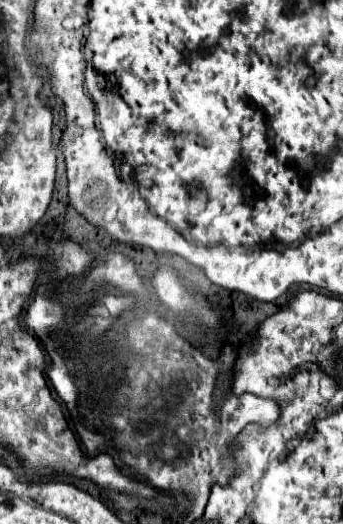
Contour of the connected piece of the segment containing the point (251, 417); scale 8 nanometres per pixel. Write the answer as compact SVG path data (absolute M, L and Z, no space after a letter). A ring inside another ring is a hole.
M241 395L239 403L245 403L245 421L237 423L237 427L233 431L239 431L239 427L247 425L247 423L261 423L261 425L269 425L279 417L279 405L275 405L275 401L271 399L261 399L255 395Z

